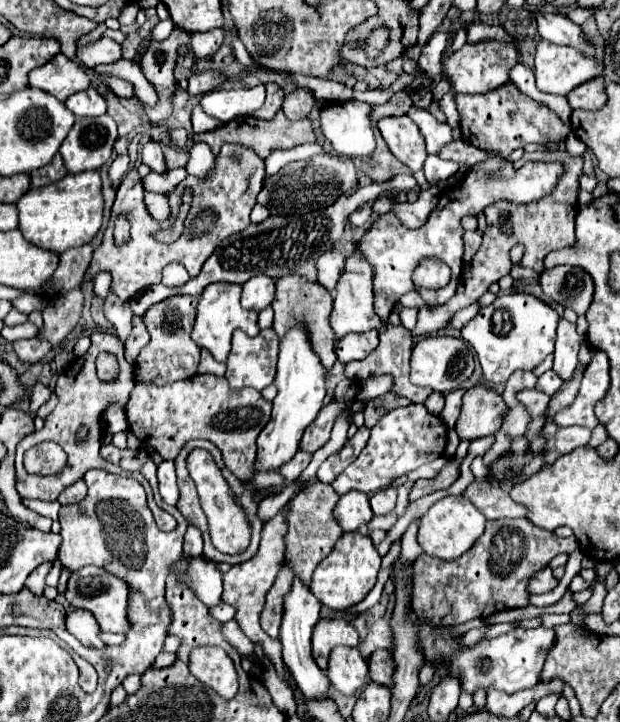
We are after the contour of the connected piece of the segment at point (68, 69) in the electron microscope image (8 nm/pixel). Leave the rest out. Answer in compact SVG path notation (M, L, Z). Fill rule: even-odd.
M58 53L54 59L30 71L30 87L42 89L54 95L58 101L66 101L72 93L86 91L90 85L90 77L84 67L64 53Z

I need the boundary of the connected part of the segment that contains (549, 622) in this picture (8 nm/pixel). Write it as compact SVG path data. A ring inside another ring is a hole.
M544 614L542 615L542 626L545 628L553 628L556 625L563 625L570 623L569 614Z

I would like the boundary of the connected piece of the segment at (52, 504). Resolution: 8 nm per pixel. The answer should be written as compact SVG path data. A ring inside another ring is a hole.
M24 501L24 505L28 509L32 509L34 513L42 515L42 517L50 517L50 519L58 519L58 511L60 511L60 503L58 501Z

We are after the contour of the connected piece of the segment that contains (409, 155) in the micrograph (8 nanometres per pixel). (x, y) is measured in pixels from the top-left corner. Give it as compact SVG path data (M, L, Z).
M384 117L378 121L378 129L386 139L390 151L412 171L420 171L426 159L424 135L418 125L408 117Z

